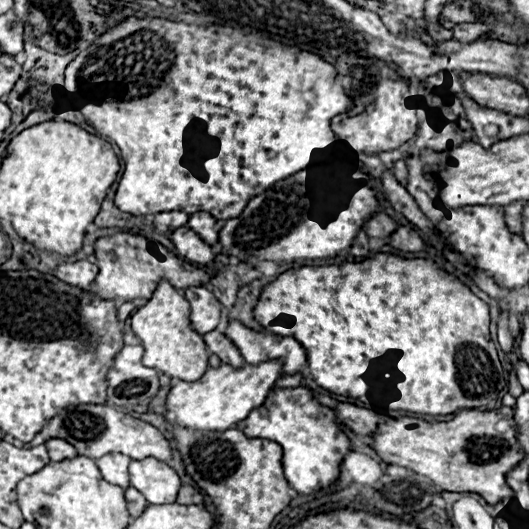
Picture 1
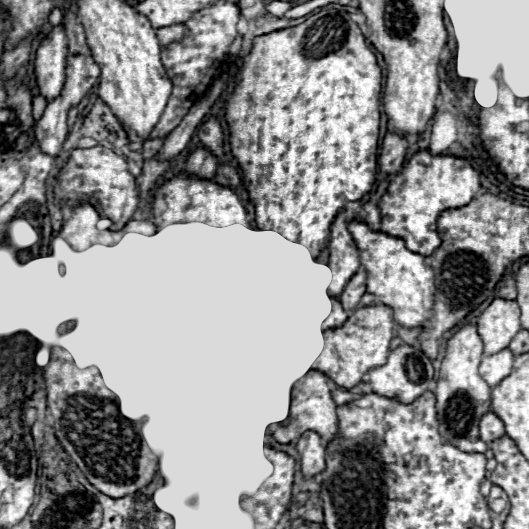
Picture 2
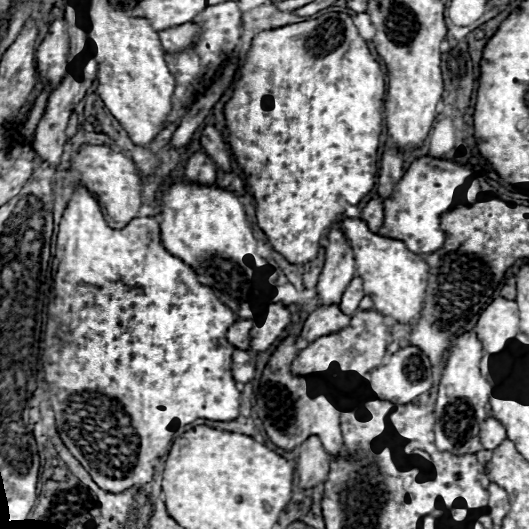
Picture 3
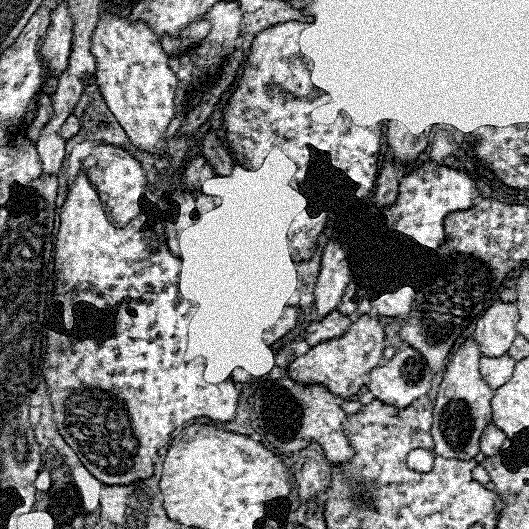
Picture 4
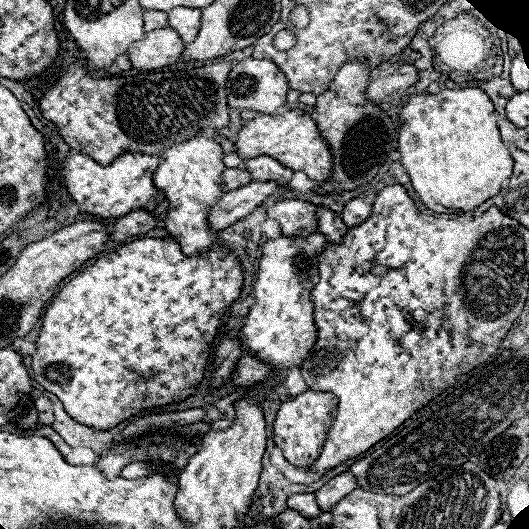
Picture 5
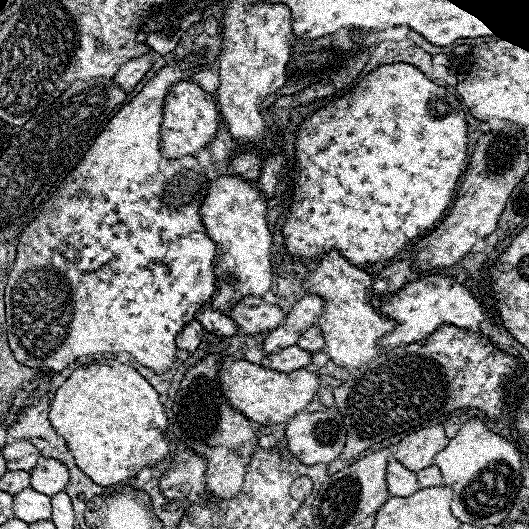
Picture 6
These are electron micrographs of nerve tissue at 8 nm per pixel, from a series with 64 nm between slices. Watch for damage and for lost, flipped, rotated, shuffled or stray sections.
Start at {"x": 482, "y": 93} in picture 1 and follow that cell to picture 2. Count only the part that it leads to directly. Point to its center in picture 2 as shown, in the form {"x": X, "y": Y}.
{"x": 49, "y": 65}

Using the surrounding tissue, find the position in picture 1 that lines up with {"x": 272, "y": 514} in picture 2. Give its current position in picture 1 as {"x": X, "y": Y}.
{"x": 19, "y": 219}

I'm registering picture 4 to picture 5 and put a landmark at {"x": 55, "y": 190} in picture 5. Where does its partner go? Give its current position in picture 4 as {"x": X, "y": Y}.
{"x": 462, "y": 163}

